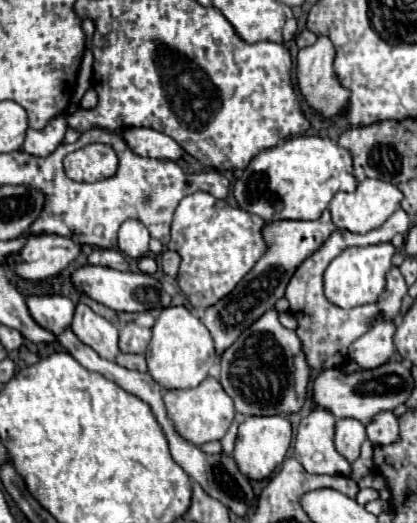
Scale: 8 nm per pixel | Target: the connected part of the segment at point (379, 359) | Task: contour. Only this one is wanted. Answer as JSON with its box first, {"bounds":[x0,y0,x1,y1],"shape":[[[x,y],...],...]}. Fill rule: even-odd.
{"bounds":[350,316,396,368],"shape":[[[380,316],[374,318],[370,330],[350,344],[350,360],[354,360],[360,368],[378,368],[386,364],[394,356],[394,332],[396,326],[392,320]]]}

